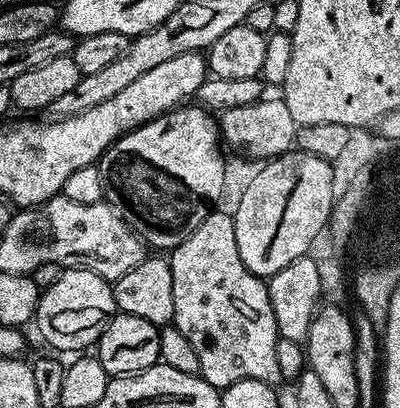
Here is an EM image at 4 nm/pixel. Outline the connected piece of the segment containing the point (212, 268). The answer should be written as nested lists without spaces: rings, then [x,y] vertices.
[[[217,210],[209,211],[208,216],[177,246],[171,249],[168,260],[174,274],[174,318],[172,324],[190,341],[198,354],[200,375],[206,383],[217,390],[223,390],[239,380],[257,380],[273,386],[281,383],[278,358],[274,358],[277,334],[274,310],[270,310],[270,294],[267,283],[255,276],[242,262],[238,254],[238,238],[234,238],[234,219]]]

